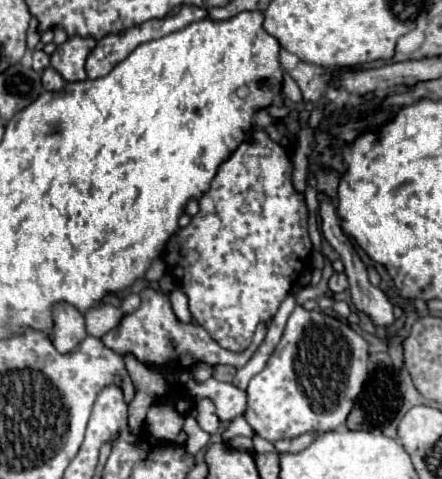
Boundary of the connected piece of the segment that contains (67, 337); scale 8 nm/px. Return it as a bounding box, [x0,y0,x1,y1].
[53,304,85,354]

